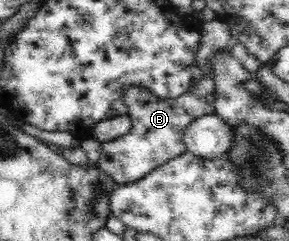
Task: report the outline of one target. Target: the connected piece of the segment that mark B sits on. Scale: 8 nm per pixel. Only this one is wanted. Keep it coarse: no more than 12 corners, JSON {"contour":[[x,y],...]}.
{"contour":[[212,76],[177,99],[128,87],[131,128],[101,144],[117,185],[186,152],[185,129],[214,113]]}

